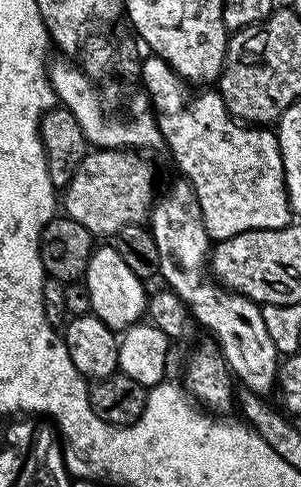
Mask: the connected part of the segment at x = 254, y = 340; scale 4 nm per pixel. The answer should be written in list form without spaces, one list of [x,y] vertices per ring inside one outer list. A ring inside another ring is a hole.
[[[178,181],[165,196],[163,195],[154,202],[151,212],[151,230],[155,237],[155,245],[159,249],[160,278],[166,279],[169,282],[166,283],[168,290],[174,291],[189,306],[194,320],[200,326],[202,323],[217,337],[215,346],[224,357],[234,380],[240,386],[246,387],[248,391],[253,391],[262,397],[268,396],[270,394],[268,391],[272,392],[277,386],[279,356],[275,344],[271,342],[271,337],[263,325],[263,313],[260,306],[252,303],[247,297],[229,291],[213,278],[209,270],[211,240],[207,233],[207,225],[203,225],[203,213],[199,209],[199,201],[195,197],[192,185]]]

